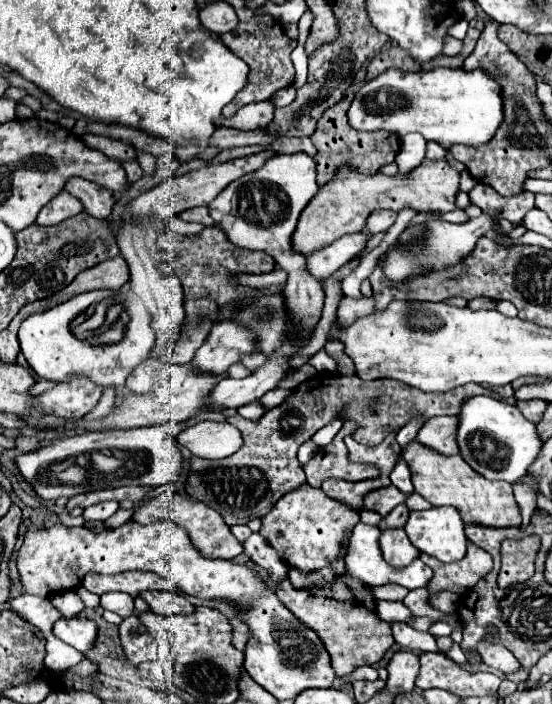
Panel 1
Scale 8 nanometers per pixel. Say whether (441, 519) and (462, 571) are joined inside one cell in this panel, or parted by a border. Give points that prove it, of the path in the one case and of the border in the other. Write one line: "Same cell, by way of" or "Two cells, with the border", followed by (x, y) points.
Two cells, with the border (420, 553), (426, 554), (428, 555), (428, 557), (437, 558), (437, 560), (446, 563), (462, 561), (462, 559), (466, 557), (468, 541)

